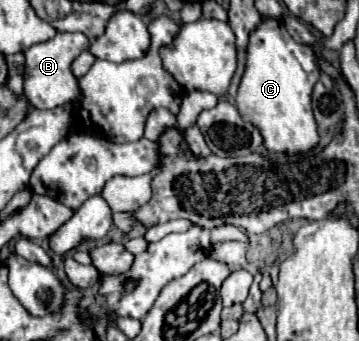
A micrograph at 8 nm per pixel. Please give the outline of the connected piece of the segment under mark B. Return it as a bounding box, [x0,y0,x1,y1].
[24,32,88,108]

